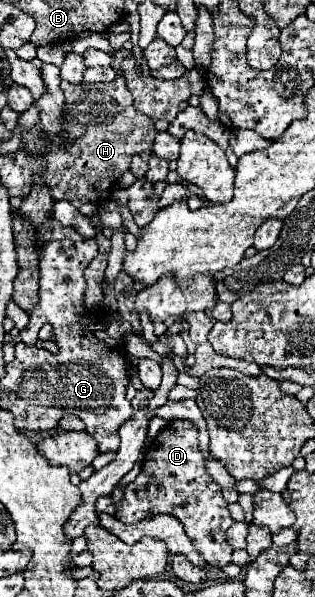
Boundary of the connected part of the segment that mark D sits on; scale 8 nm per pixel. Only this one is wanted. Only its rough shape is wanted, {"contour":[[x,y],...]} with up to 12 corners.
{"contour":[[169,422],[115,510],[175,516],[209,566],[233,520],[197,426]]}

